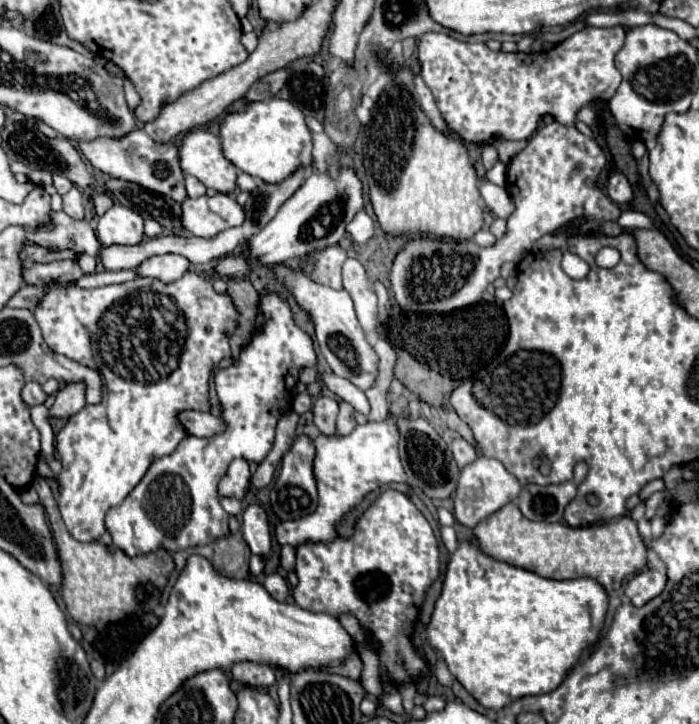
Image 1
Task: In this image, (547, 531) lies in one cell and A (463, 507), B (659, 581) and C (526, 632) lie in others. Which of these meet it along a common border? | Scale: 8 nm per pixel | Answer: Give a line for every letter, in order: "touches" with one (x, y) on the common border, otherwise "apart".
A: touches (492, 513)
B: touches (631, 576)
C: touches (538, 573)

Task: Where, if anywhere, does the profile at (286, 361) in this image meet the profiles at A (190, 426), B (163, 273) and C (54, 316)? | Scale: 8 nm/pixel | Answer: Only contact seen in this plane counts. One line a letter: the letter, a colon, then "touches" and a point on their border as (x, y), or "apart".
A: touches (210, 435)
B: apart
C: touches (139, 482)

